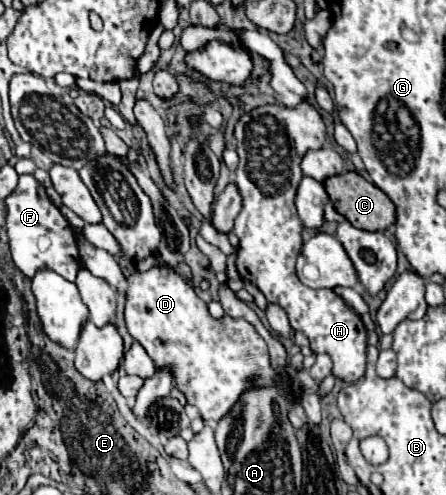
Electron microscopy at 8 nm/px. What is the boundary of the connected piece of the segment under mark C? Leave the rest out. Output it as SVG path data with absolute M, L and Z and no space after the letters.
M344 173L344 175L334 175L324 183L326 193L330 195L330 201L334 203L336 211L344 215L354 227L364 229L364 231L384 231L396 221L396 207L390 201L390 197L380 191L376 185L366 181L358 173Z

